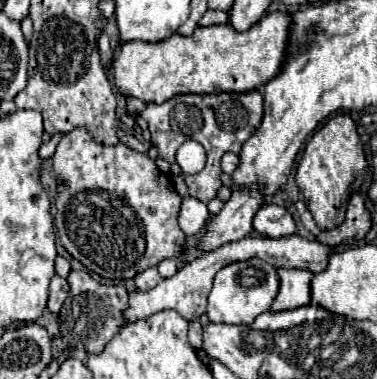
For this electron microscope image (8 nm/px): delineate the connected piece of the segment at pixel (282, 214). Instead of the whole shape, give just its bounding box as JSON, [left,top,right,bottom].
[252,204,296,238]

